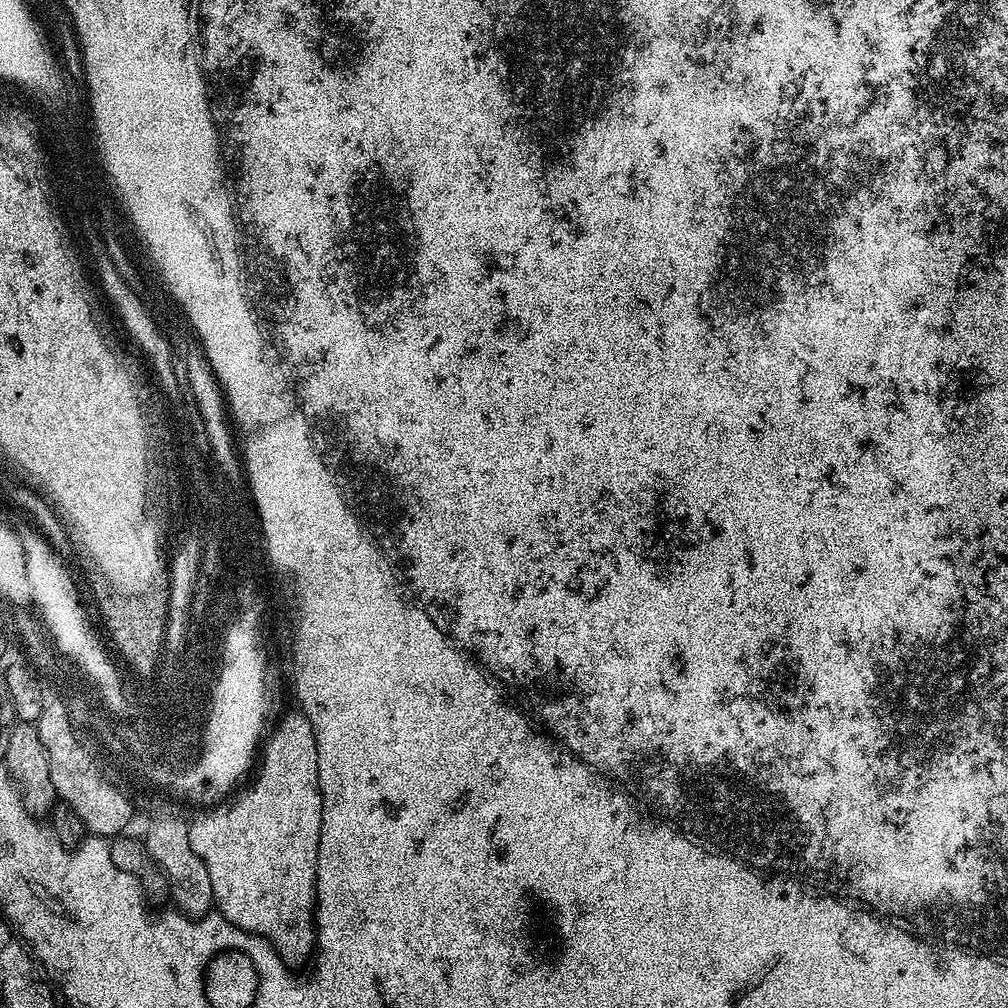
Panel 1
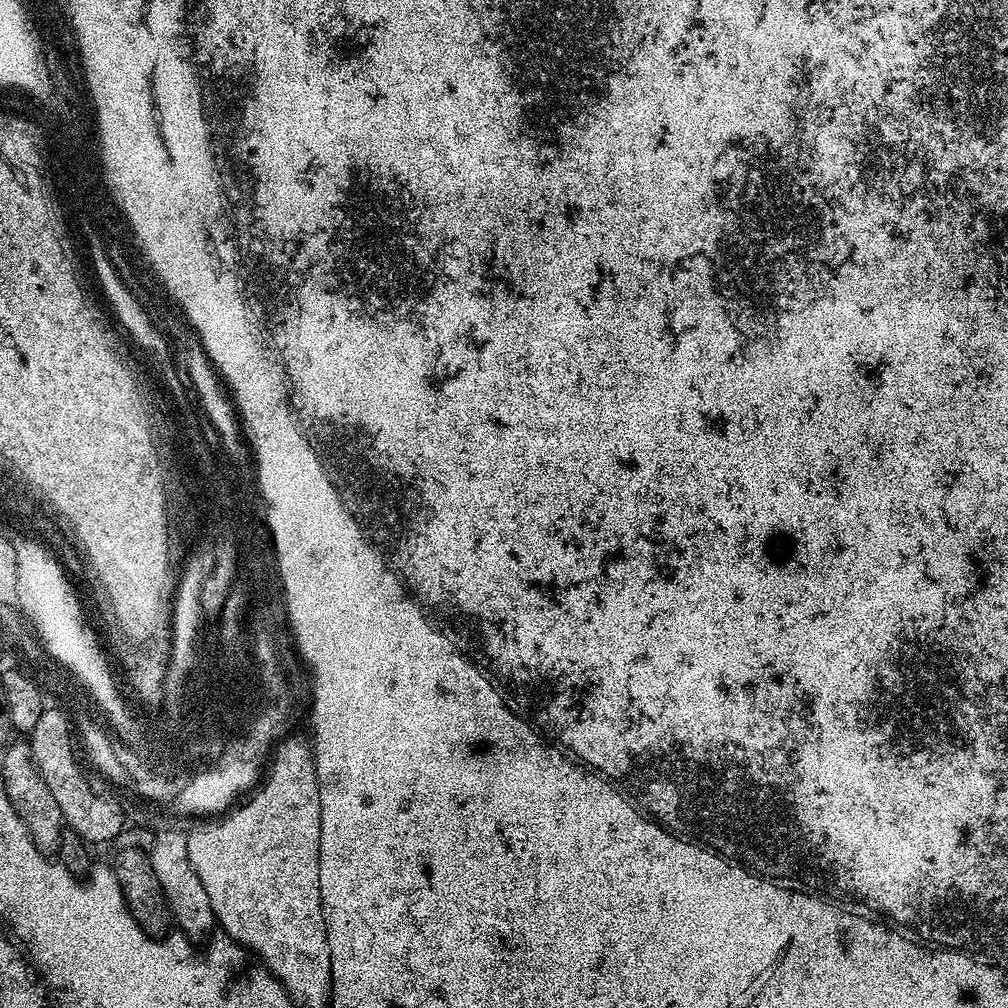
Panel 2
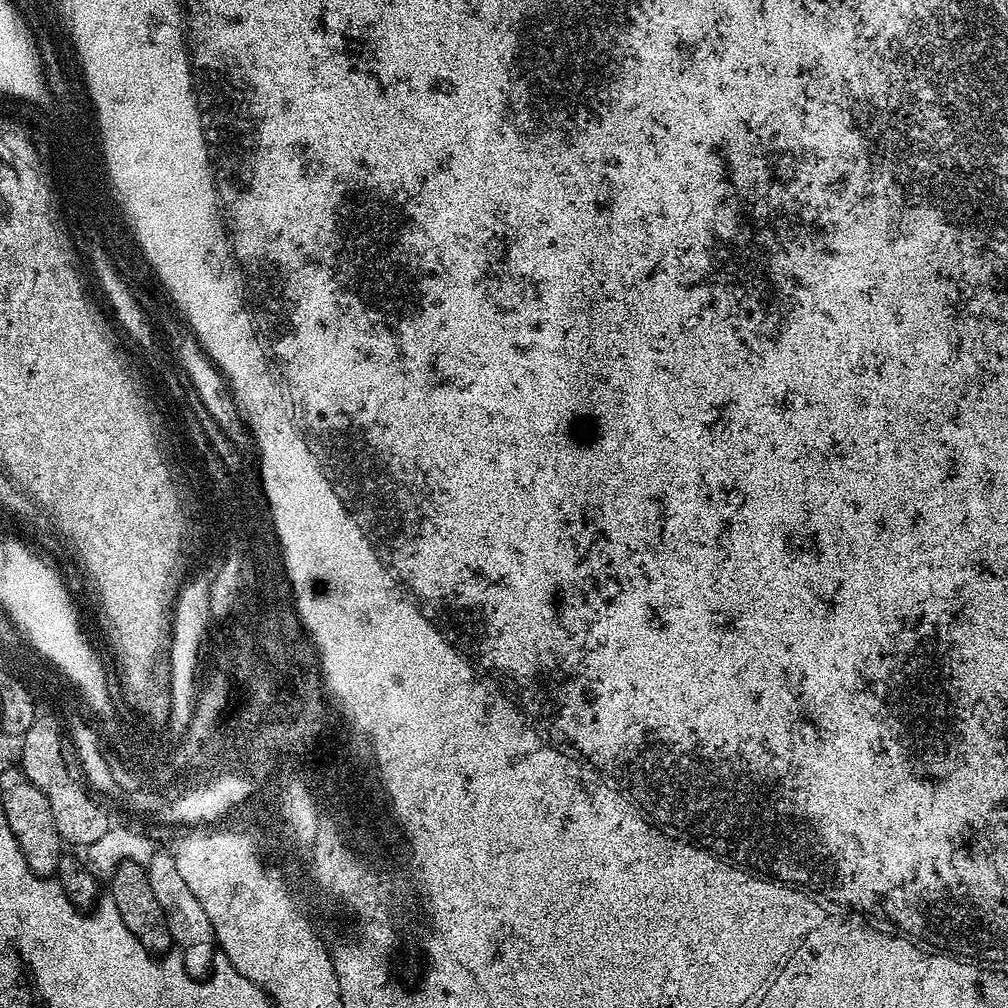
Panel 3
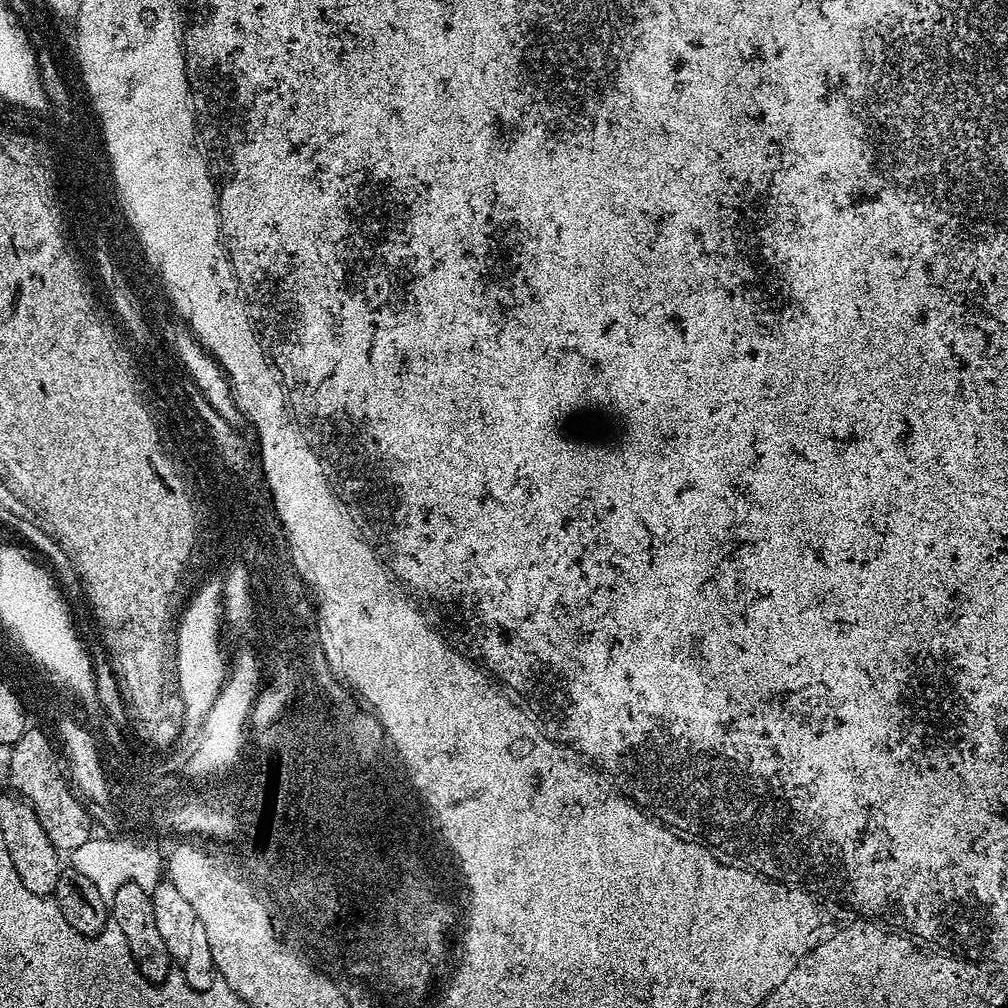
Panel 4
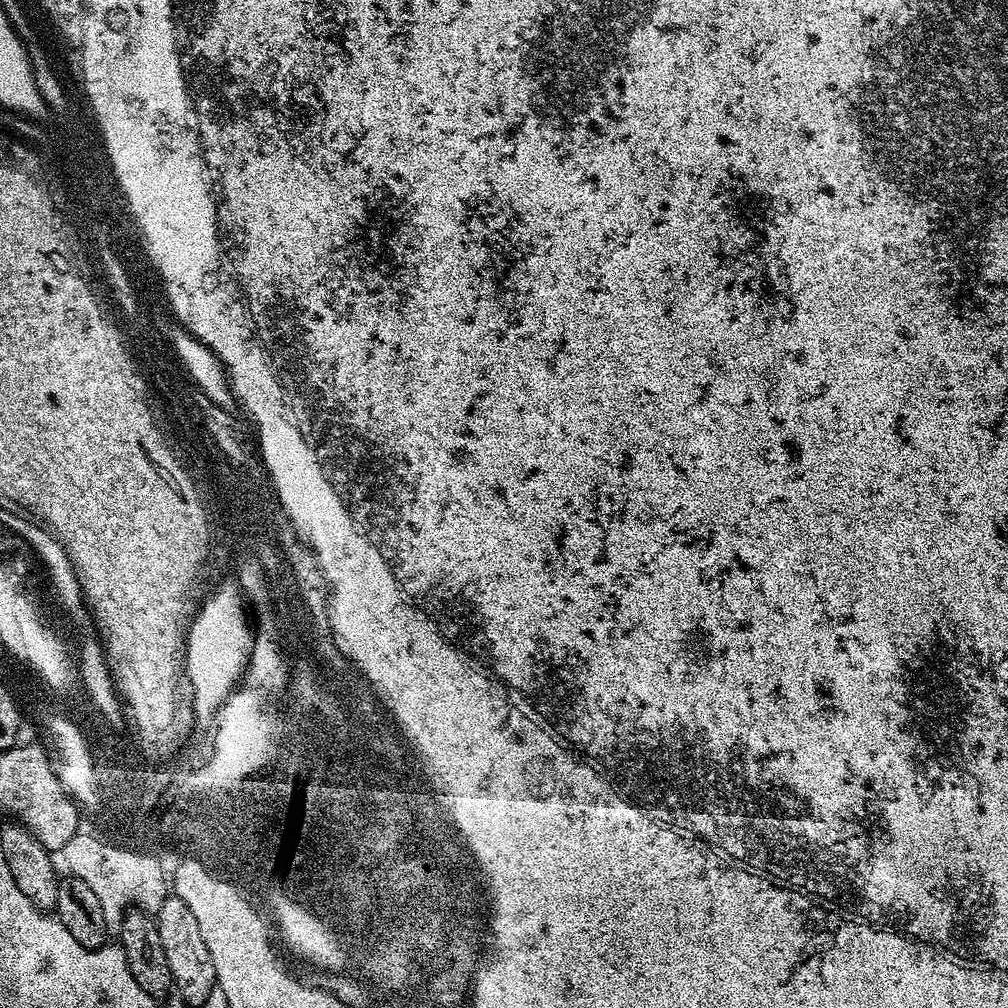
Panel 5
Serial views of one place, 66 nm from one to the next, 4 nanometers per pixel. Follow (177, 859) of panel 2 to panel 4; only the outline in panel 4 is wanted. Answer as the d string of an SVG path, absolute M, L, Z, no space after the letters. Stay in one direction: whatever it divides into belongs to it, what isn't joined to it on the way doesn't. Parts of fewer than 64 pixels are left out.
M164 878L151 889L154 918L158 922L158 931L166 941L166 950L172 955L173 965L178 969L189 986L195 992L204 992L217 979L216 963L210 954L210 942L206 942L206 926L202 926L202 918L194 911L194 906L186 902L186 897L178 891L172 881Z

